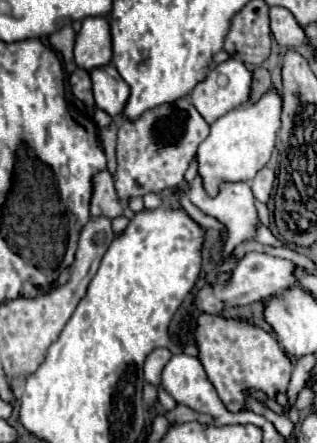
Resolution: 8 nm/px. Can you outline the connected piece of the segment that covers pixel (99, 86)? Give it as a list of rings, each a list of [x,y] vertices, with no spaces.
[[[113,65],[91,71],[95,105],[103,109],[115,123],[123,119],[123,107],[129,99],[129,85],[121,79]]]

